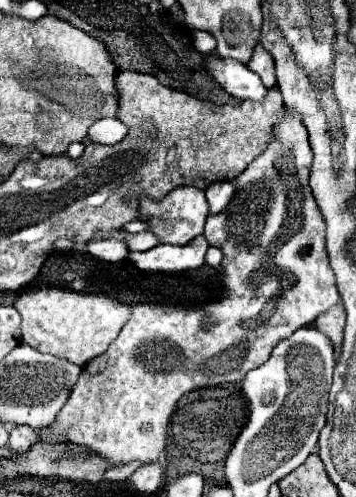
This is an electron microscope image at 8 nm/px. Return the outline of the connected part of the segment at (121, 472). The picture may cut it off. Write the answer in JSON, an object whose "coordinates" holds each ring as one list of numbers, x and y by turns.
{"coordinates":[[127,463,127,465,121,465,121,467,113,467,105,473,103,479,107,481,125,481,131,477,131,473,139,467,139,463]]}

